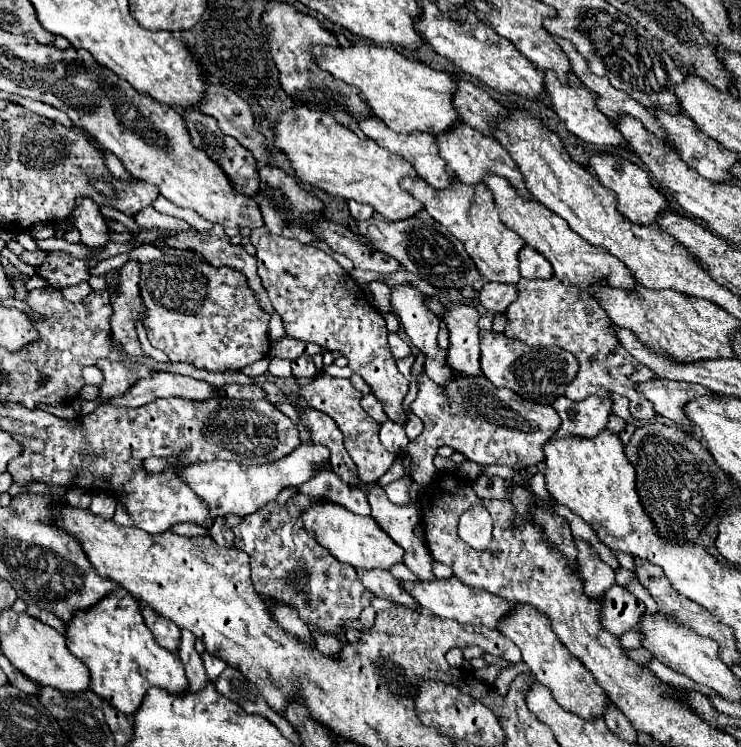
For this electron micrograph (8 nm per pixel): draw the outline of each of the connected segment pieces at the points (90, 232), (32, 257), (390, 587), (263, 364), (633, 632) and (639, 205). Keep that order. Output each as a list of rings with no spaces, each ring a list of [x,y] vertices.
[[[78,197],[72,211],[74,227],[82,235],[82,243],[88,247],[102,247],[108,241],[108,227],[100,215],[98,205],[88,197]]]
[[[38,249],[38,251],[24,251],[24,253],[20,255],[20,259],[22,259],[24,263],[30,263],[30,265],[34,265],[34,267],[40,267],[46,257],[48,257],[48,251],[42,251],[42,249]]]
[[[358,571],[358,575],[360,575],[360,581],[364,583],[364,587],[368,587],[376,597],[390,599],[408,609],[418,609],[418,603],[402,587],[400,579],[396,579],[390,571]]]
[[[262,359],[262,361],[256,361],[256,363],[252,363],[252,365],[246,365],[246,367],[242,369],[242,373],[254,379],[254,377],[264,375],[266,369],[268,369],[268,359]]]
[[[633,628],[620,637],[622,647],[633,650],[641,647],[642,634],[636,628]]]
[[[596,153],[590,157],[588,161],[588,169],[598,177],[598,181],[616,193],[616,199],[618,199],[618,211],[628,217],[630,221],[634,223],[640,223],[640,225],[654,225],[656,221],[656,215],[660,211],[664,211],[668,205],[666,205],[666,199],[664,195],[660,195],[652,185],[650,185],[650,179],[648,179],[648,173],[642,171],[636,163],[628,161],[628,159],[618,159],[610,153]]]

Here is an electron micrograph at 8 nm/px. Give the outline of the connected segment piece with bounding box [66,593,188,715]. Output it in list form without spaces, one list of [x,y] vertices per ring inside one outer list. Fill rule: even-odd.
[[[114,593],[100,603],[76,611],[66,623],[66,647],[90,671],[90,689],[108,699],[112,707],[132,715],[150,687],[162,687],[170,693],[188,691],[188,681],[178,655],[164,651],[154,639],[140,615],[140,603],[132,595],[122,599]]]

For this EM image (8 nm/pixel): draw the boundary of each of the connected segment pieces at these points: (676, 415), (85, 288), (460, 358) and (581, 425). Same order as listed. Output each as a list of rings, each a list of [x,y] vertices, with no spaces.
[[[660,377],[638,383],[636,391],[640,391],[646,399],[650,399],[656,413],[660,413],[662,417],[668,417],[668,419],[672,419],[674,423],[680,423],[680,425],[690,425],[682,407],[690,399],[708,393],[706,387],[694,385],[694,383],[670,381],[670,379],[660,379]]]
[[[84,281],[80,285],[70,285],[66,289],[62,289],[62,295],[68,299],[68,301],[76,301],[76,299],[82,299],[84,295],[88,295],[88,291],[92,291],[92,287]]]
[[[454,301],[446,307],[442,321],[450,333],[448,365],[462,375],[480,375],[480,347],[478,347],[478,319],[480,313],[474,305]]]
[[[590,395],[582,401],[572,401],[568,397],[560,397],[552,403],[558,411],[562,425],[554,437],[564,435],[580,435],[580,437],[596,437],[606,425],[612,413],[612,401],[608,397]]]

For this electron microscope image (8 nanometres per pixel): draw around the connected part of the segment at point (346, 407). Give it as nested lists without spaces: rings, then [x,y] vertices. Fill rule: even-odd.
[[[320,375],[314,377],[312,383],[300,385],[300,397],[304,403],[312,409],[318,409],[326,415],[330,415],[338,429],[344,433],[344,445],[354,459],[358,467],[358,477],[362,483],[374,483],[378,481],[398,459],[396,453],[390,453],[382,443],[380,443],[380,423],[376,423],[360,405],[362,393],[352,385],[348,377],[330,377],[330,375]]]

